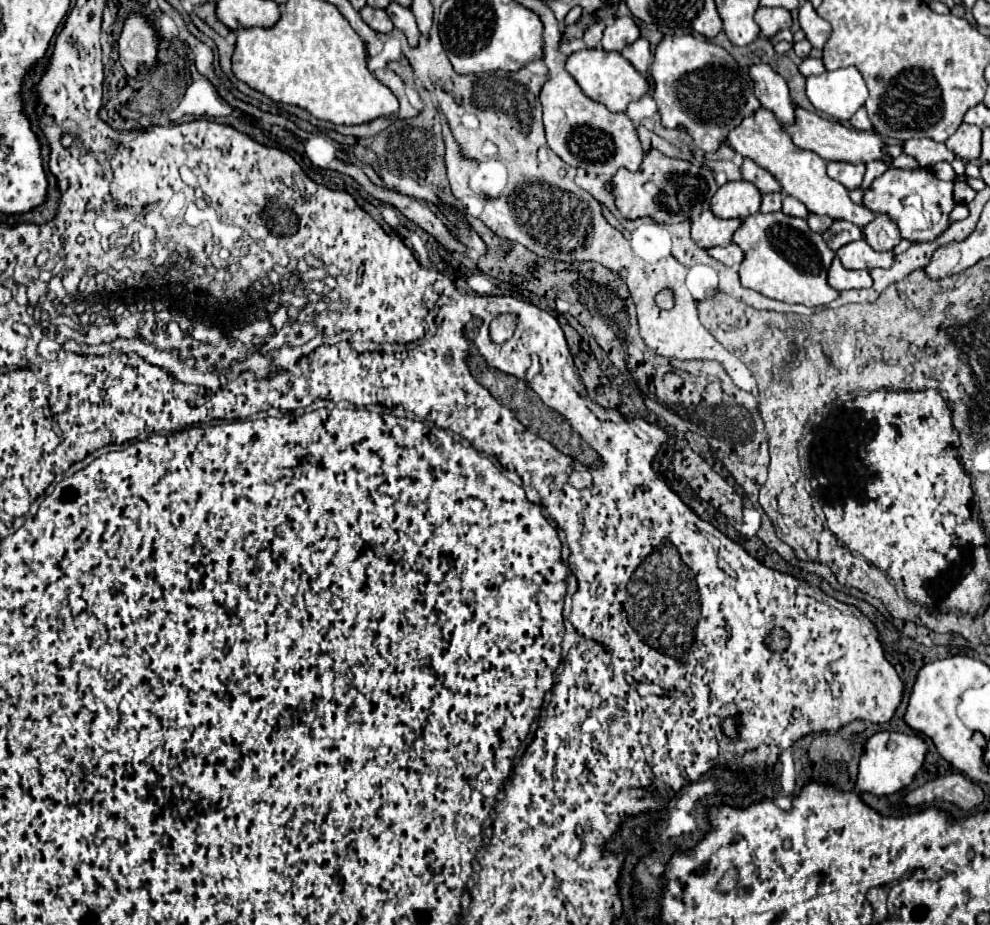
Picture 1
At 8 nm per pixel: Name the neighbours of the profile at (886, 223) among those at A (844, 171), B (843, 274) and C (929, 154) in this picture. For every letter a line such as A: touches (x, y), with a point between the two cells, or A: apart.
A: apart
B: apart
C: apart

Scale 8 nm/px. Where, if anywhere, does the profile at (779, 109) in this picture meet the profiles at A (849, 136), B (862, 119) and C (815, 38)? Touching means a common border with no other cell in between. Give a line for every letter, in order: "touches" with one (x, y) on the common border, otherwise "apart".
A: touches (794, 118)
B: apart
C: apart

